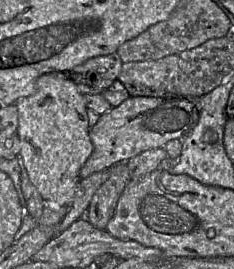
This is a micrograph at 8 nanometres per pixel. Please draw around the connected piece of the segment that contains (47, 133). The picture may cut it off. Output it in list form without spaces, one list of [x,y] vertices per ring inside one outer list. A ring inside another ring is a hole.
[[[67,73],[41,75],[35,91],[16,102],[18,111],[18,158],[31,184],[48,205],[64,206],[73,197],[80,179],[80,170],[93,152],[89,137],[85,97]]]

